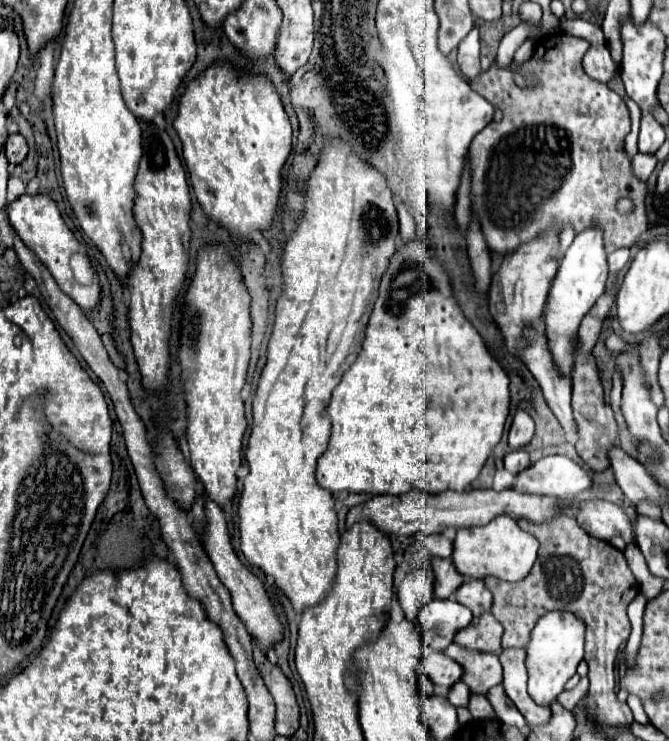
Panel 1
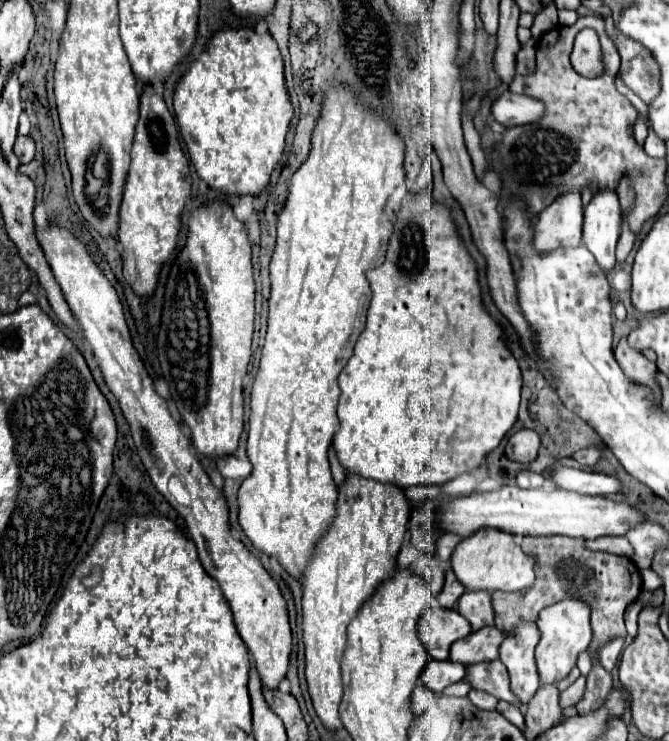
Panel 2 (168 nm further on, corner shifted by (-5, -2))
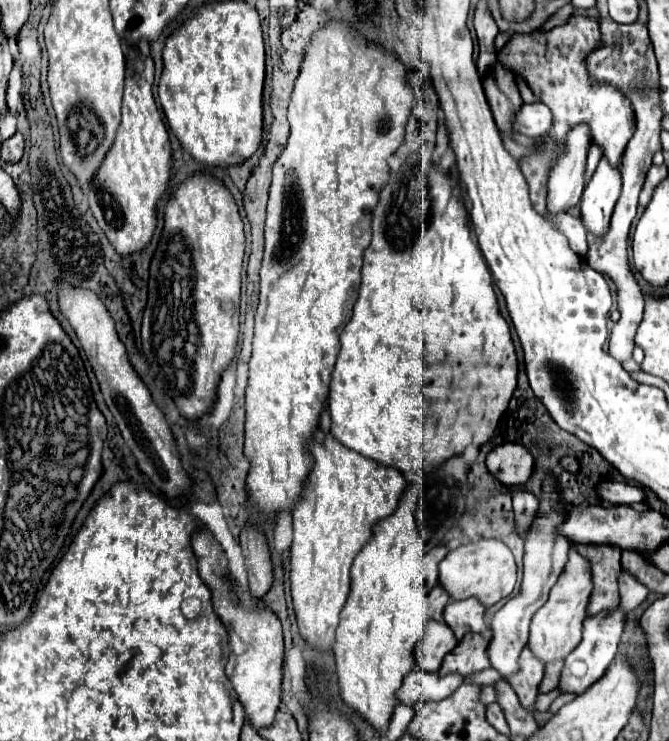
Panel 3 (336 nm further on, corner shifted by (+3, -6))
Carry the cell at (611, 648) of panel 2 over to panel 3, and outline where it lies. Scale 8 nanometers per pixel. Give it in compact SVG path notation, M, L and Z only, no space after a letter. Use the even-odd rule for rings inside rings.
M620 605L612 607L612 609L606 609L606 611L600 611L598 615L592 615L584 621L582 641L564 661L564 669L562 669L560 683L558 683L560 693L578 695L578 693L586 691L592 683L596 683L602 677L602 673L606 673L608 665L616 657L618 643L620 643L622 631L624 631L624 621L626 621L626 611Z

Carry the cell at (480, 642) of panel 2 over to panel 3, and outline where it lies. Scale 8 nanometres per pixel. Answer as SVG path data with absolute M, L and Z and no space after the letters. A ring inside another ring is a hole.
M468 633L456 647L450 651L440 667L440 675L472 675L478 671L484 671L490 667L488 653L486 653L488 641L478 633Z

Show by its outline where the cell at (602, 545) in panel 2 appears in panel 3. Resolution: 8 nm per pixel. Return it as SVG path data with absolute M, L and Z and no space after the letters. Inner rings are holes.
M572 545L570 559L564 567L564 573L556 581L556 585L550 591L548 601L534 613L530 623L530 639L528 647L532 653L542 661L554 661L564 659L582 639L582 621L586 619L586 607L592 593L592 575L588 561L576 551Z

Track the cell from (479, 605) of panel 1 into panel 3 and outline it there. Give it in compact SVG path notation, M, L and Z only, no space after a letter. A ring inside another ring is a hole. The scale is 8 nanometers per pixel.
M478 599L450 601L444 609L444 621L454 631L454 637L458 641L466 633L482 633L486 629L484 607L478 603Z

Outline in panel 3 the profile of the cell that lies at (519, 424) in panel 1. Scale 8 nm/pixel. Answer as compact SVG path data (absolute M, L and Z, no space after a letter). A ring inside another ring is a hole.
M502 443L494 447L486 457L488 473L504 487L522 487L534 467L534 459L522 443Z

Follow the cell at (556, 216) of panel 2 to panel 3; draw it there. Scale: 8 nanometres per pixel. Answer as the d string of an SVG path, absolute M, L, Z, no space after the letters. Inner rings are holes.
M586 123L576 125L568 131L562 155L548 175L548 213L566 213L570 207L580 203L584 191L584 171L586 157L592 137Z

